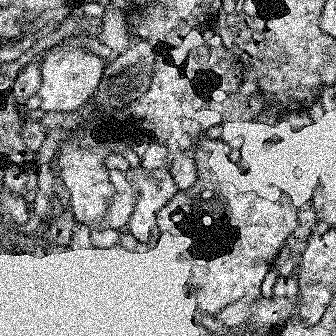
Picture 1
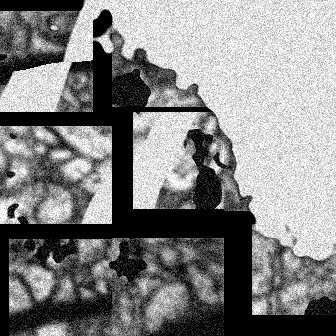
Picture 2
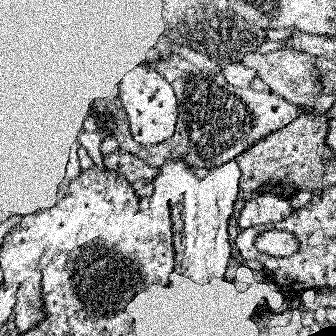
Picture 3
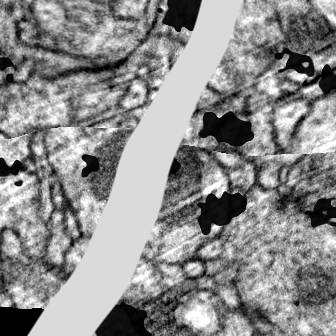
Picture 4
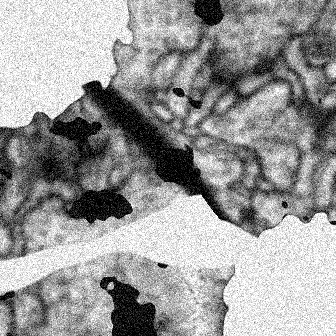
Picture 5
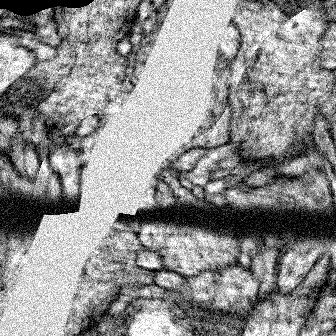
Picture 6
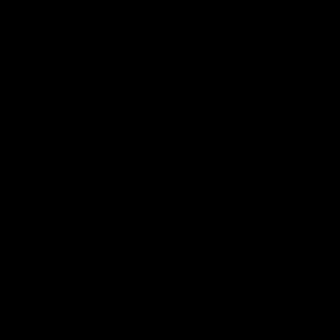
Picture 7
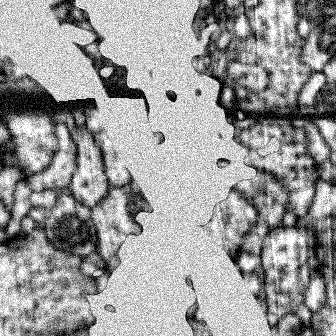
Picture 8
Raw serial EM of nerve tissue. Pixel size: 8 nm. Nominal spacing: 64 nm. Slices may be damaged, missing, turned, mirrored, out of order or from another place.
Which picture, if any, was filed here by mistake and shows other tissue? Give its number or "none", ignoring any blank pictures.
3

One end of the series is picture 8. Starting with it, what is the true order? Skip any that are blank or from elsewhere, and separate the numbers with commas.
8, 1, 5, 6, 4, 2

